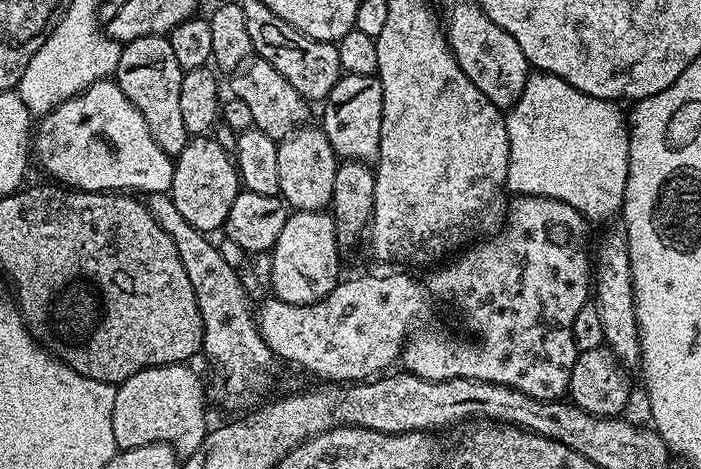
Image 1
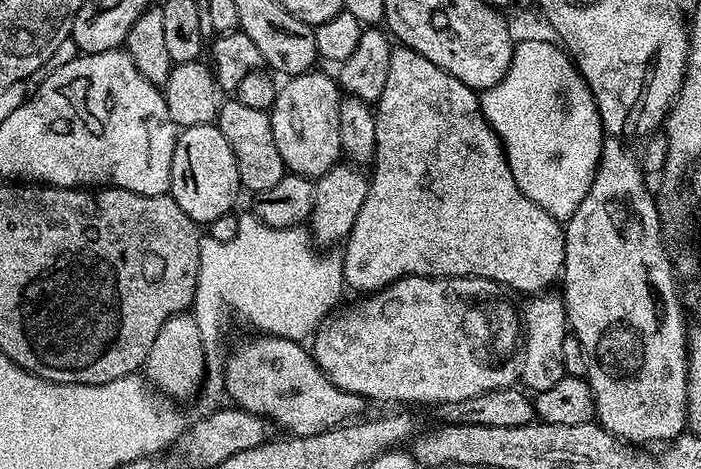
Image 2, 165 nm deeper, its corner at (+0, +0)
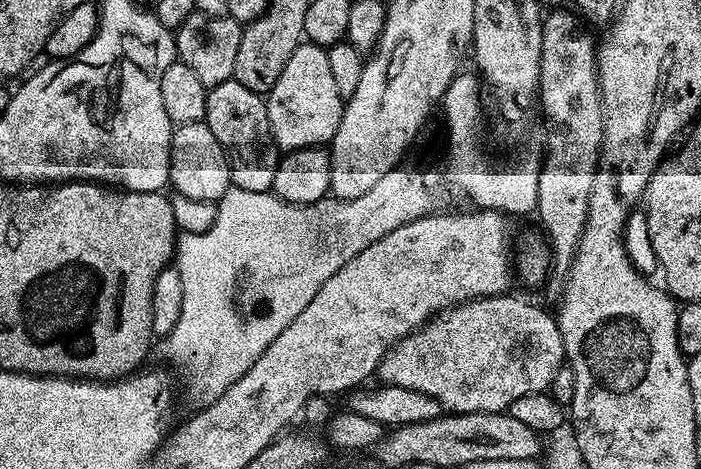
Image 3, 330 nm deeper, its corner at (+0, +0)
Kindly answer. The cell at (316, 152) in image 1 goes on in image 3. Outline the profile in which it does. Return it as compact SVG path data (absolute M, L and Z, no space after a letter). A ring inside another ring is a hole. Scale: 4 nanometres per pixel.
M301 42L290 54L282 74L278 74L278 82L267 92L266 103L272 137L281 153L294 154L303 148L331 145L334 134L338 134L346 100L338 94L327 51L317 44Z

